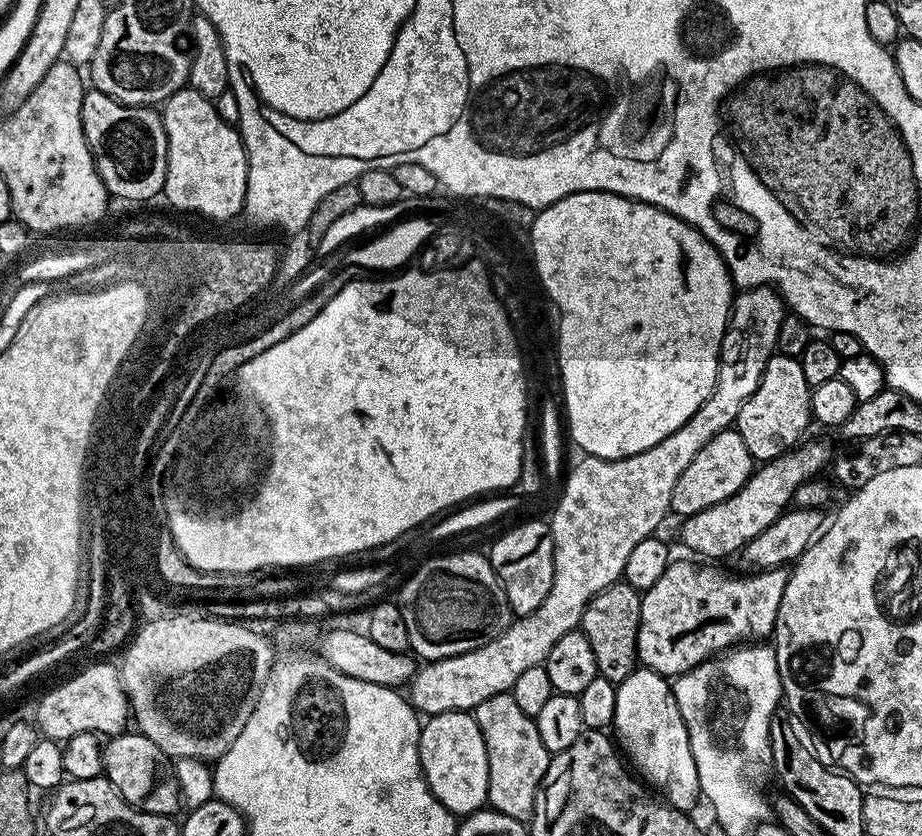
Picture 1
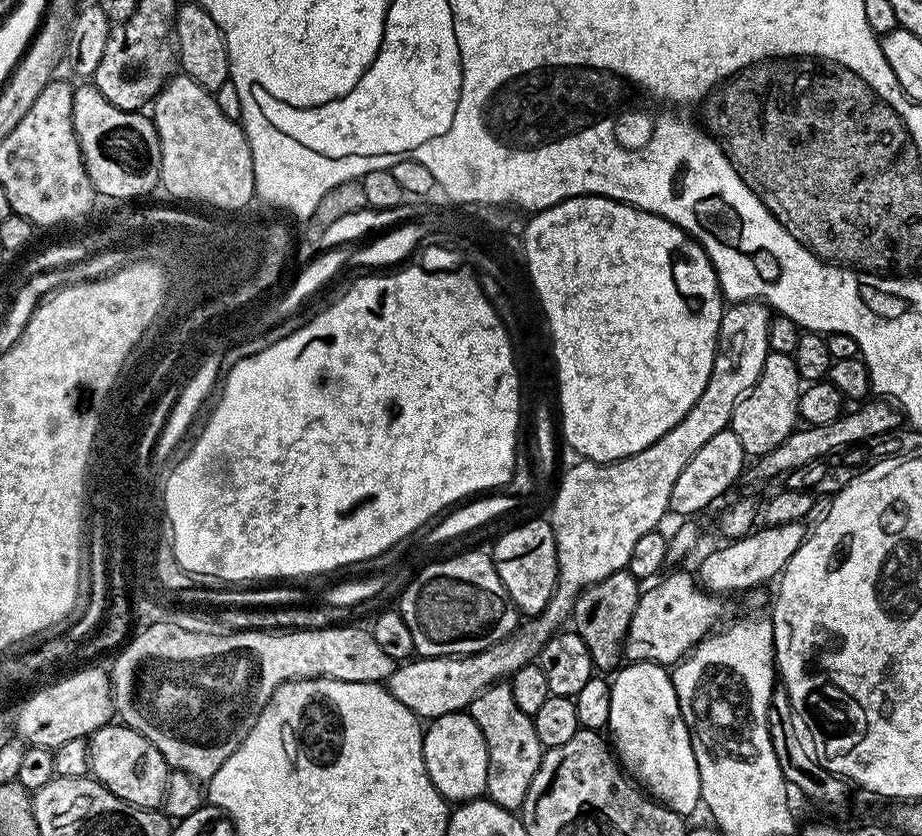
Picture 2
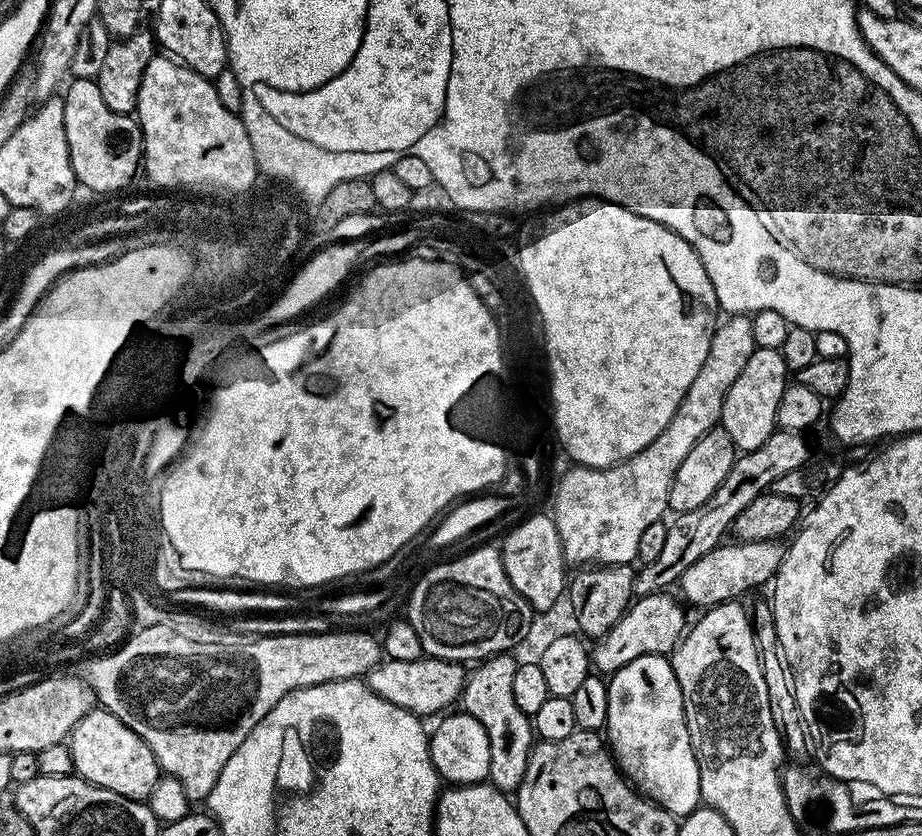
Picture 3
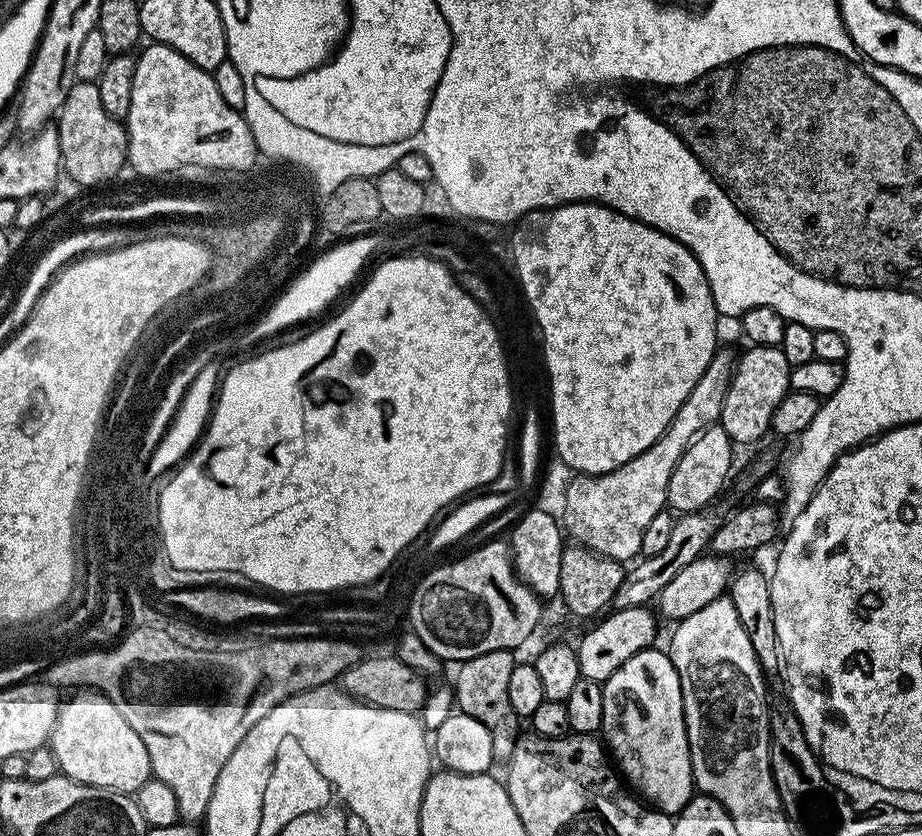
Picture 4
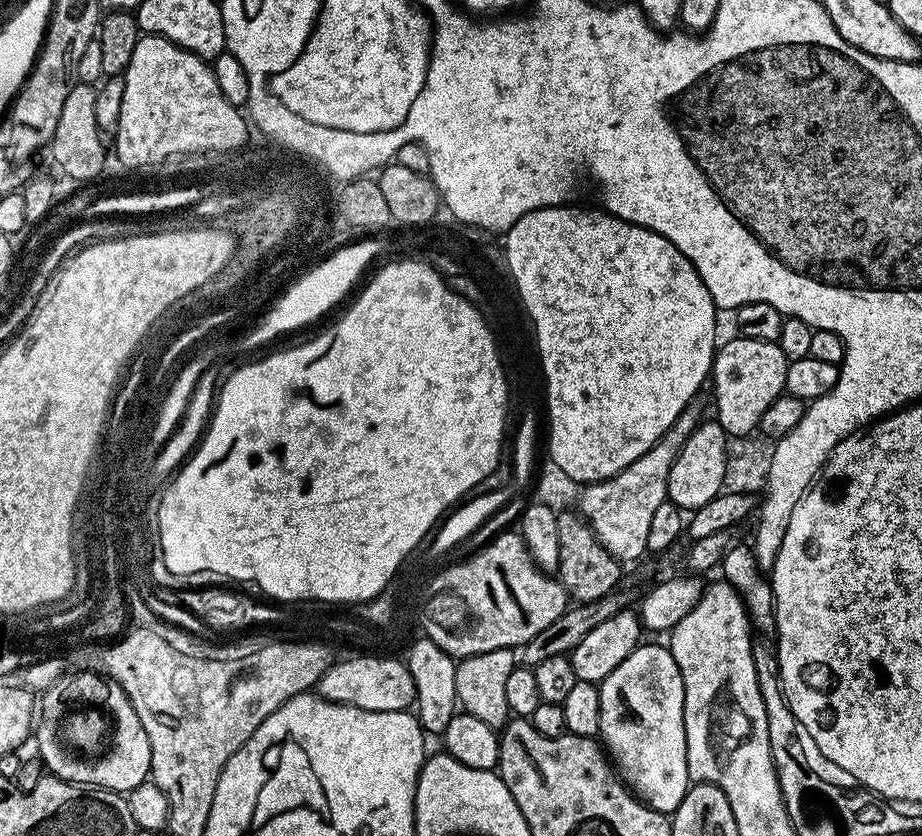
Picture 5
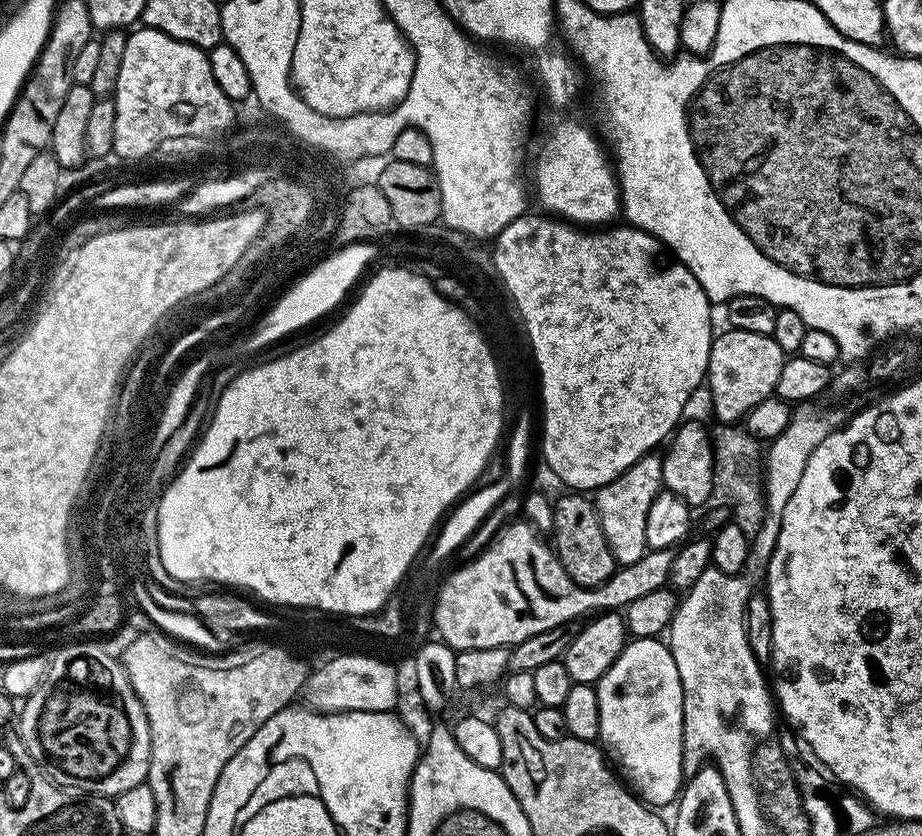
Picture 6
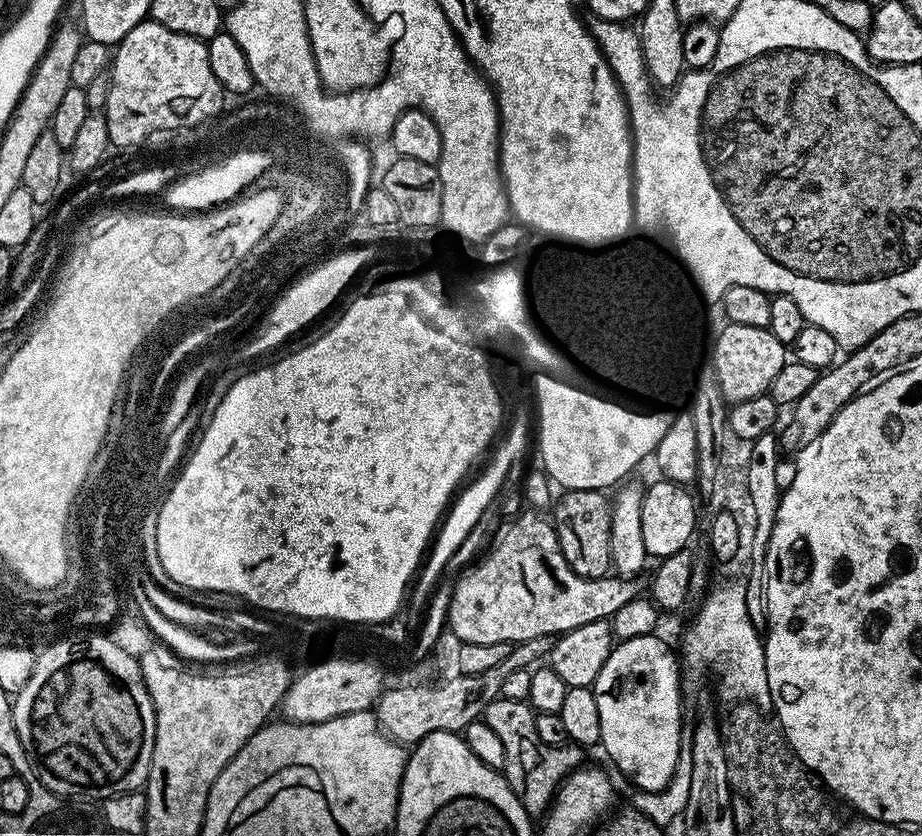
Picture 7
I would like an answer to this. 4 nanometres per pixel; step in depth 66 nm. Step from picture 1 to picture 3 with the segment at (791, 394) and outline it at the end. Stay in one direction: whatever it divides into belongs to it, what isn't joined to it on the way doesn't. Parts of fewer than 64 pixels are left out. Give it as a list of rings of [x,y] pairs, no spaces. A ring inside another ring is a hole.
[[[757,348],[750,362],[746,364],[746,370],[738,376],[738,382],[728,391],[720,415],[719,427],[724,428],[726,434],[730,434],[730,442],[734,442],[737,450],[758,450],[758,446],[762,446],[772,432],[777,431],[778,410],[782,406],[789,383],[790,373],[780,349]]]

